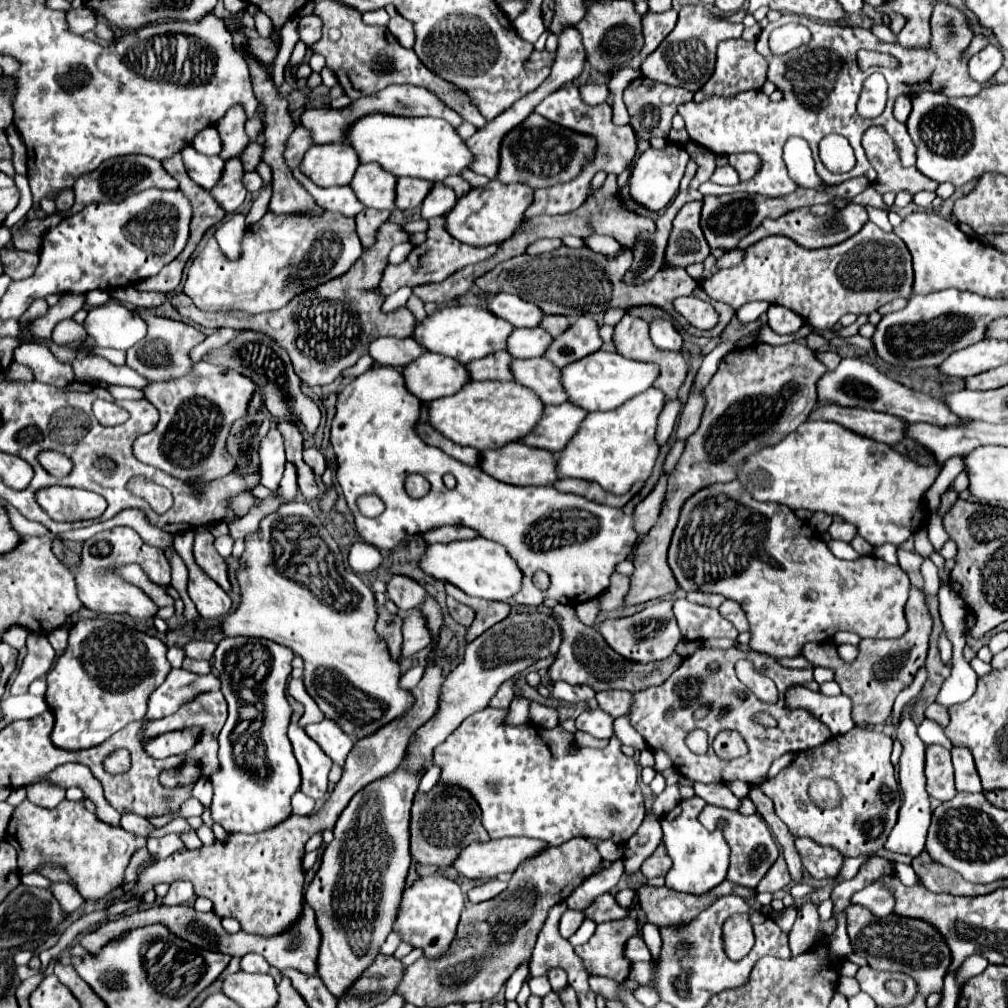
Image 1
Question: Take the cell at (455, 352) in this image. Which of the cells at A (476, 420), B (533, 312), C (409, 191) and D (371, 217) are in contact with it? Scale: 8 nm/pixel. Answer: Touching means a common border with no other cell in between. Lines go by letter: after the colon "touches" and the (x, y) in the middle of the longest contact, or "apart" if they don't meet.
A: apart
B: touches (499, 317)
C: apart
D: apart

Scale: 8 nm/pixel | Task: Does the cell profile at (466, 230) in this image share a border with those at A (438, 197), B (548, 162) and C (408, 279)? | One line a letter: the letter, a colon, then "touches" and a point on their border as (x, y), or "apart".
A: touches (452, 207)
B: touches (514, 182)
C: touches (463, 241)

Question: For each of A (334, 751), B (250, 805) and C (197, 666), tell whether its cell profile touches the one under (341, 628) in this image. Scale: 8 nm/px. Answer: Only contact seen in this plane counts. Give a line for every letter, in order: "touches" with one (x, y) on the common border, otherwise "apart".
A: touches (340, 727)
B: touches (264, 639)
C: apart

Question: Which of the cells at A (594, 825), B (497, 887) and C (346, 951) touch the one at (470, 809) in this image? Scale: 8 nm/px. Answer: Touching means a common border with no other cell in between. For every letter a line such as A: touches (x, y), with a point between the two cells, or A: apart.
A: touches (474, 799)
B: apart
C: touches (409, 825)

